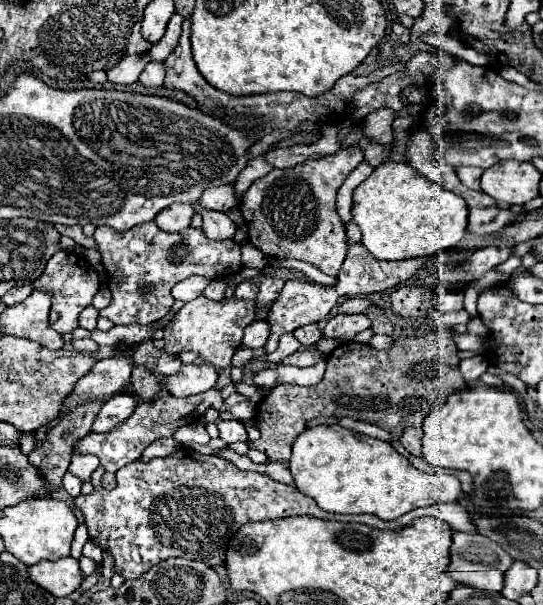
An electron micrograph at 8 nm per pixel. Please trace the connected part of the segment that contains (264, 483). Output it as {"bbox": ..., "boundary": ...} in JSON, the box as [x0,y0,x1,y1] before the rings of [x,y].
{"bbox":[74,448,361,580],"boundary":[[[180,448],[166,458],[152,458],[148,462],[134,460],[116,472],[116,488],[104,490],[102,488],[102,474],[104,468],[98,466],[92,472],[94,490],[86,496],[76,496],[74,504],[84,514],[84,524],[88,526],[90,542],[94,542],[104,552],[112,554],[114,570],[120,572],[126,580],[142,576],[158,564],[160,560],[168,558],[190,558],[200,560],[208,566],[224,564],[226,560],[226,544],[230,536],[246,522],[256,520],[278,520],[296,514],[308,514],[324,520],[340,520],[340,522],[357,522],[361,516],[338,516],[324,512],[316,500],[304,496],[290,484],[280,484],[260,472],[242,472],[232,462],[220,456],[204,456],[190,448]]]}

